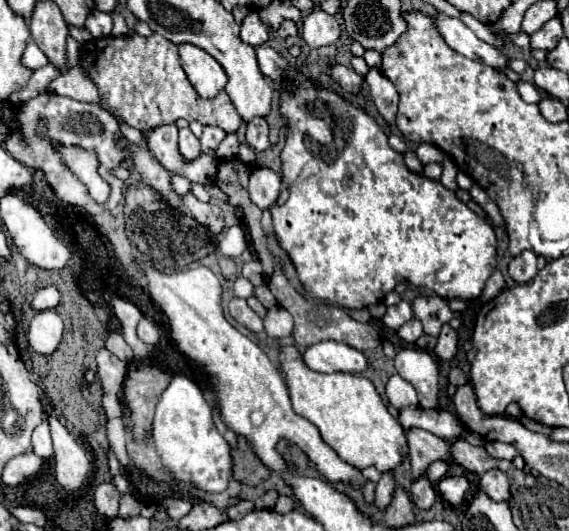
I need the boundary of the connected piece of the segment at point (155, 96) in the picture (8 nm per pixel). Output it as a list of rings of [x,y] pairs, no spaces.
[[[158,32],[148,38],[126,34],[86,42],[80,46],[78,64],[98,88],[102,108],[114,112],[120,122],[142,132],[158,128],[162,124],[174,124],[178,118],[186,118],[188,122],[198,120],[204,126],[218,126],[224,132],[236,132],[242,124],[226,92],[220,92],[212,100],[196,96],[196,90],[190,86],[180,66],[178,46]]]

